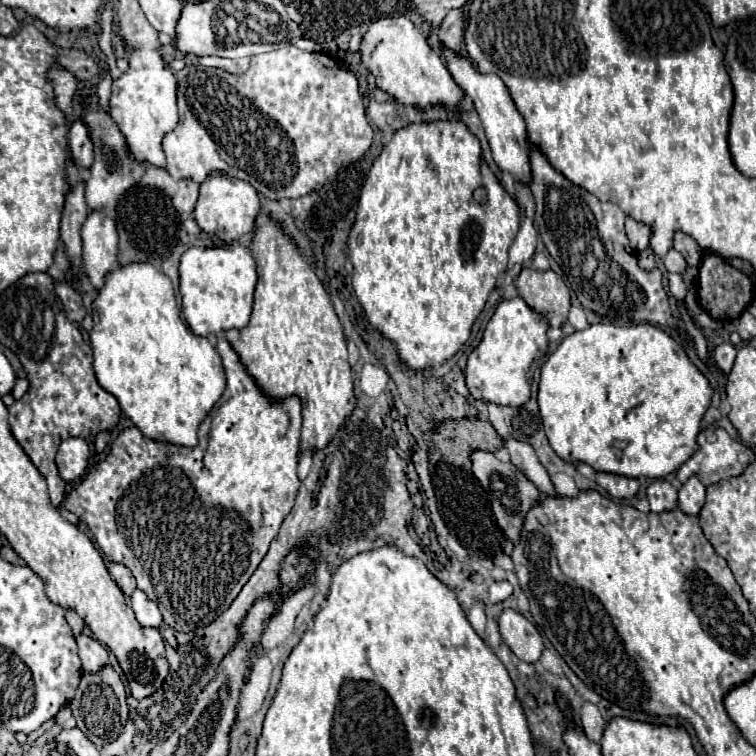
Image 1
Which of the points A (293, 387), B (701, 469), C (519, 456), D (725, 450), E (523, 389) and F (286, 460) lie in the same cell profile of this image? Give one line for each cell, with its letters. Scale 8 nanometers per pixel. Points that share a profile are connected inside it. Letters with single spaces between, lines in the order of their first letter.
A
B D
C
E
F

